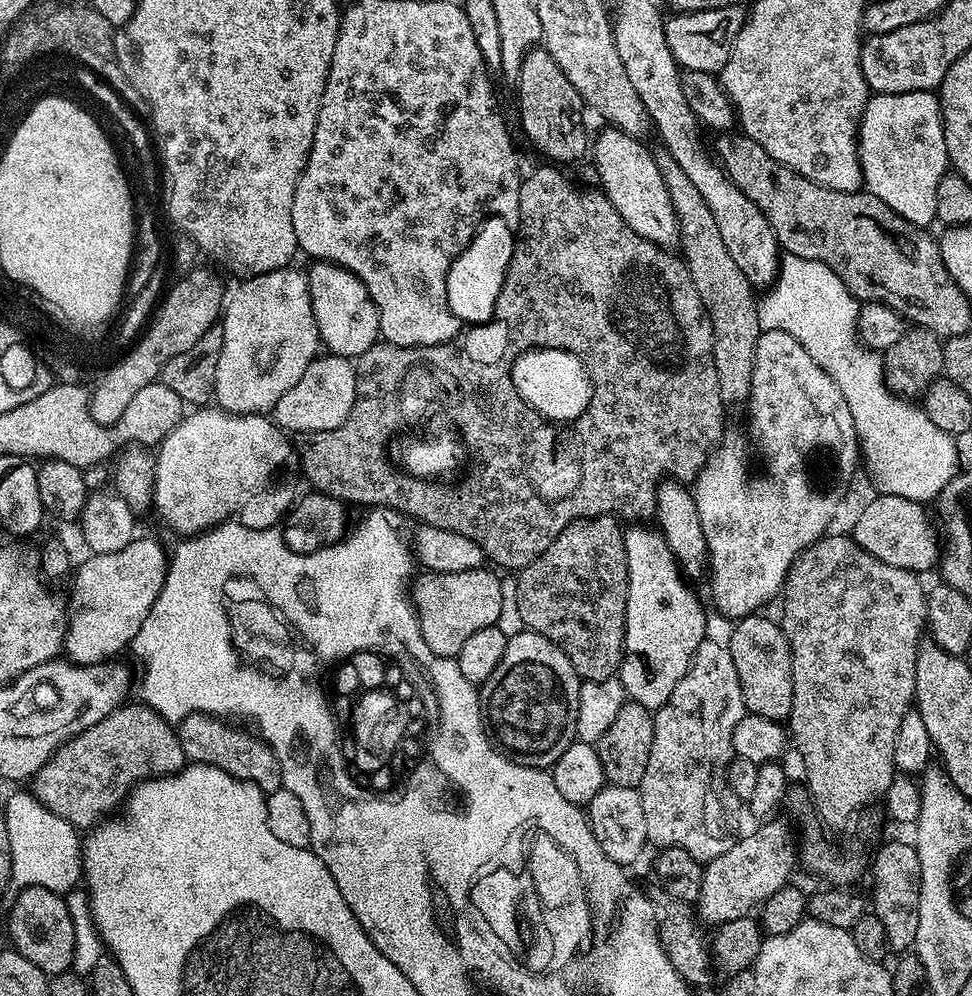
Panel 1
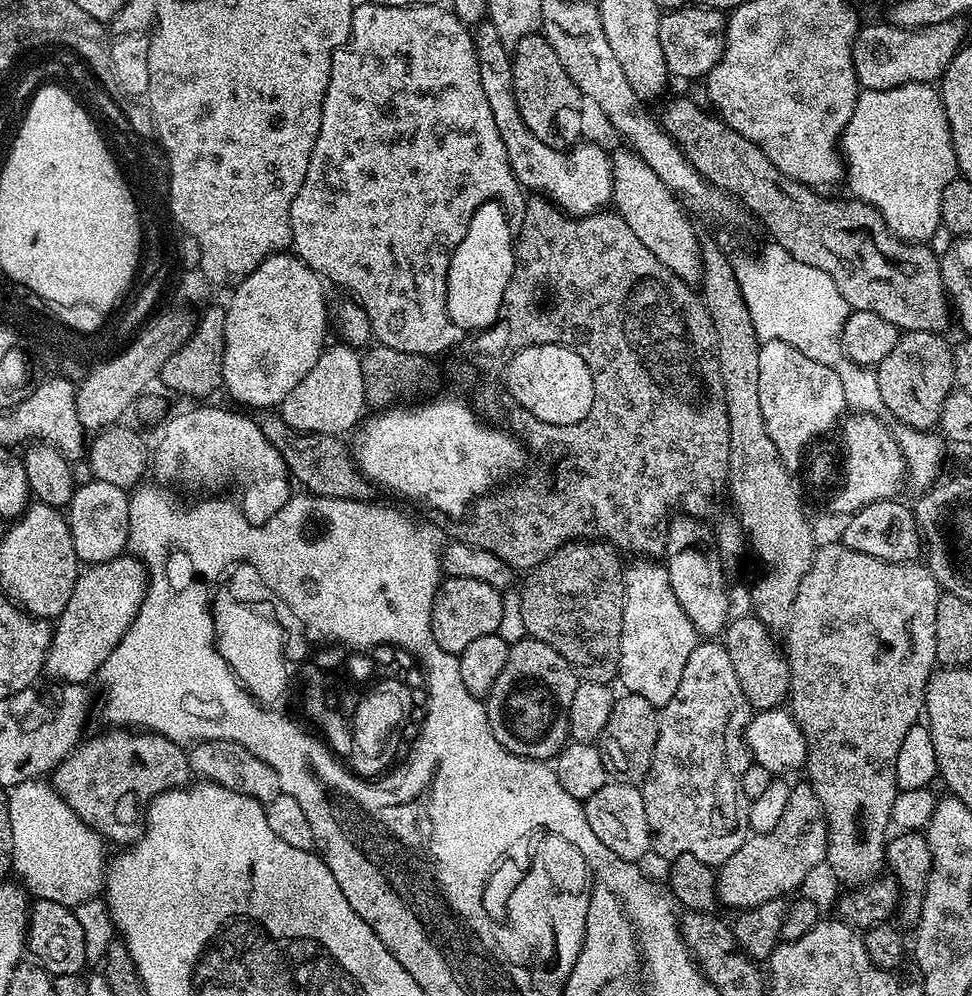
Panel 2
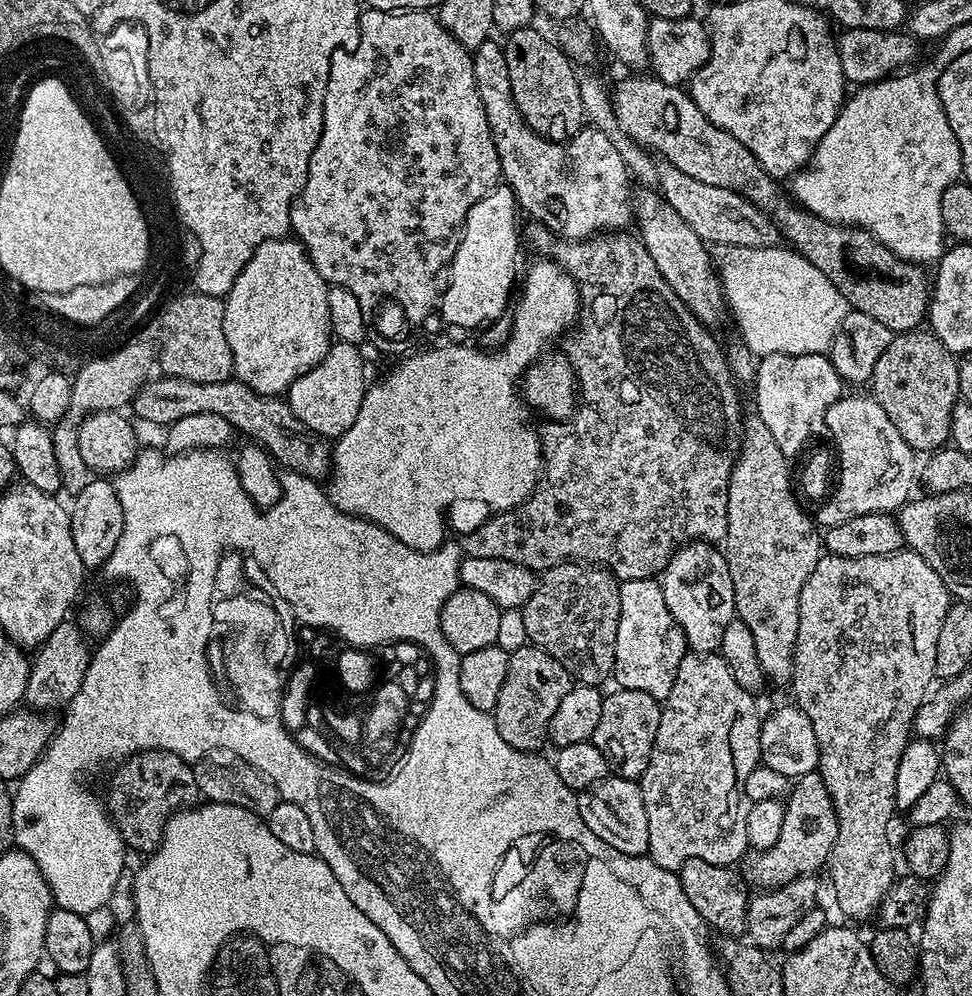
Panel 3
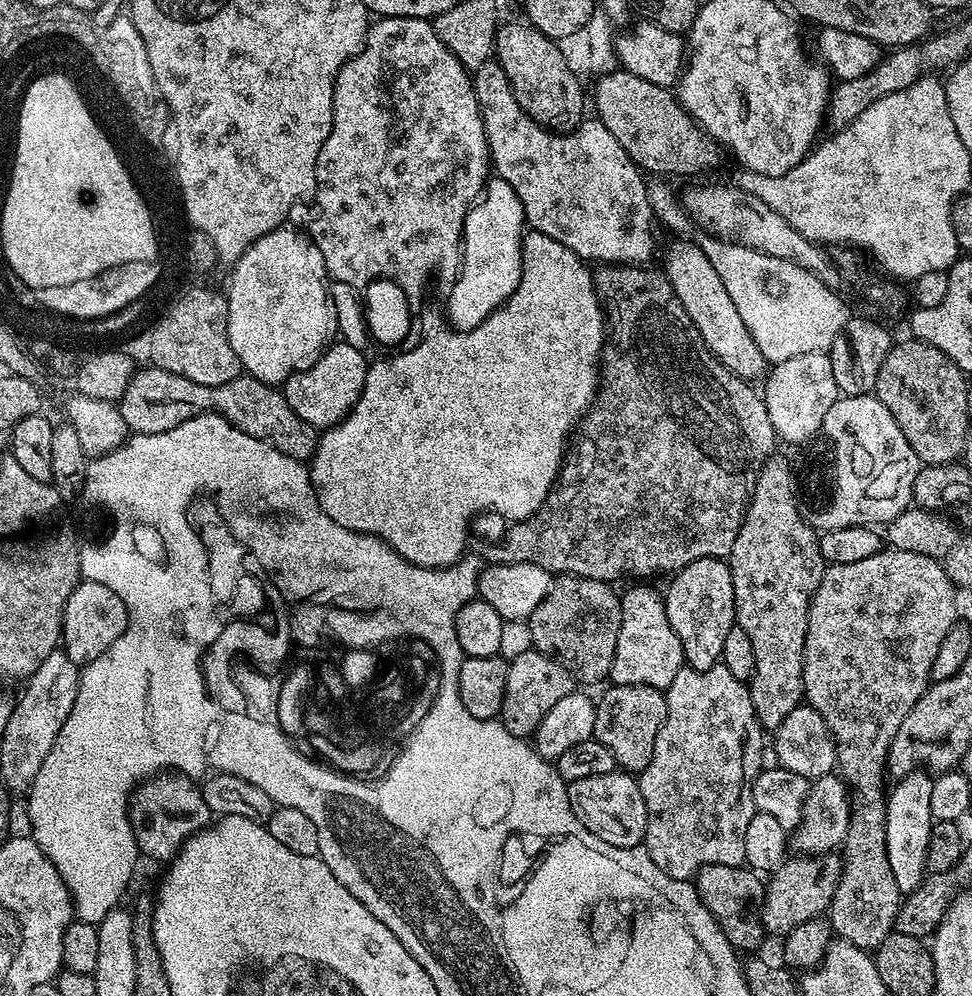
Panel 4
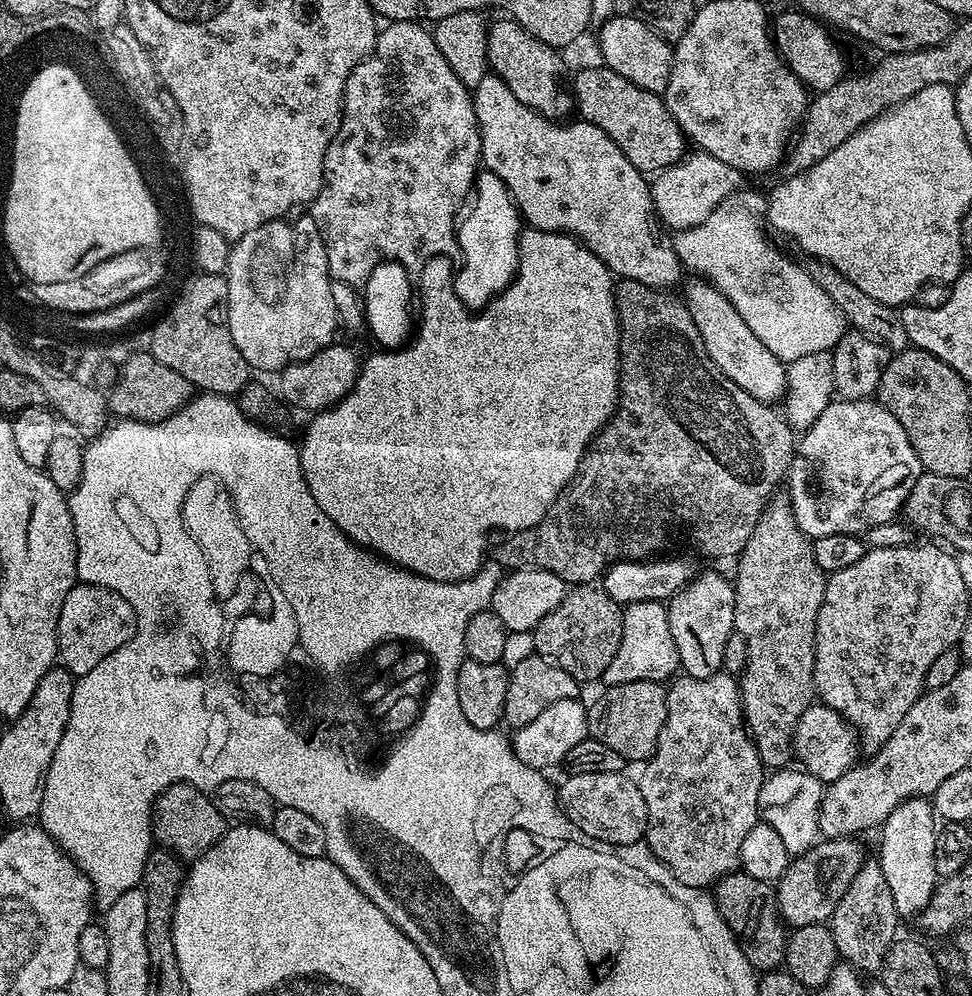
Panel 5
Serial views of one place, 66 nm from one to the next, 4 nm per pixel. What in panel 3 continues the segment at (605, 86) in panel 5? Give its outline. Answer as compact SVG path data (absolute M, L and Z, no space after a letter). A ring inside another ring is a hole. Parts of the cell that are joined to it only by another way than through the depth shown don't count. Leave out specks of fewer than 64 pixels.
M628 74L616 89L611 89L610 95L618 124L636 144L647 146L659 159L682 170L682 174L690 174L690 178L698 178L698 182L706 182L706 186L722 186L726 190L739 192L765 214L770 214L772 221L780 227L781 237L811 264L818 266L818 270L822 270L822 274L826 274L826 278L834 282L838 291L844 293L849 309L870 314L870 318L878 318L878 322L882 322L882 326L886 326L894 334L919 329L925 323L930 307L930 280L929 277L928 280L924 277L925 269L921 265L898 259L865 228L832 224L818 218L813 212L805 212L785 193L784 197L776 185L779 183L761 168L754 154L750 154L750 150L746 150L746 146L742 146L742 142L738 142L734 134L714 126L714 122L710 122L706 114L698 110L691 95L683 87L663 84L661 80L648 74Z

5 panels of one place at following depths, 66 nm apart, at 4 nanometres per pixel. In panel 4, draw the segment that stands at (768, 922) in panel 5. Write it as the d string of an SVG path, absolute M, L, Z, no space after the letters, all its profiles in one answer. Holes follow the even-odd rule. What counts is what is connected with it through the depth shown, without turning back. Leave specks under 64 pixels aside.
M702 866L694 877L696 893L700 901L710 910L720 927L719 935L728 939L727 943L737 953L752 952L763 940L766 933L762 926L760 907L764 901L765 881L747 866Z

